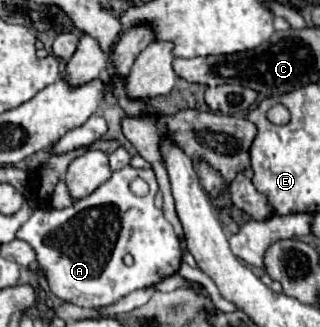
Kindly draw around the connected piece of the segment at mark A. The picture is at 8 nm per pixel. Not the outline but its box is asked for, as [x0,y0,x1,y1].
[18,165,182,307]

